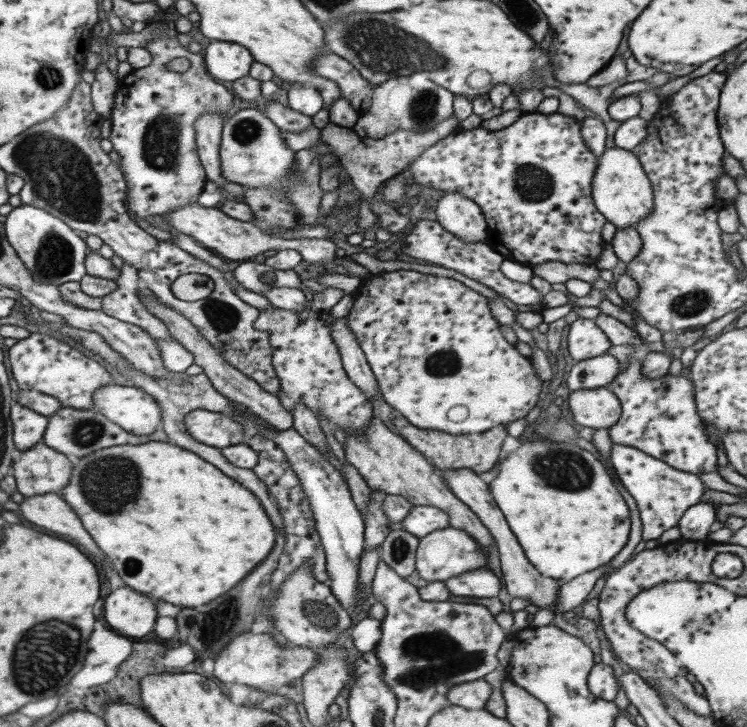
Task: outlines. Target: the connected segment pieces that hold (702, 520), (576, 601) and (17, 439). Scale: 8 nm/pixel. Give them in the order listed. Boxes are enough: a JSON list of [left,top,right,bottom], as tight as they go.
[[679,501,715,541],[553,564,607,612],[9,401,47,450]]

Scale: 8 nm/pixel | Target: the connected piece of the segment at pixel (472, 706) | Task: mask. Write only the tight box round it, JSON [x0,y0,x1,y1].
[446,679,491,710]

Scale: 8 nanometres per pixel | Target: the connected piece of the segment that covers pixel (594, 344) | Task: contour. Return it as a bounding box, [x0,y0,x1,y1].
[565,317,612,361]

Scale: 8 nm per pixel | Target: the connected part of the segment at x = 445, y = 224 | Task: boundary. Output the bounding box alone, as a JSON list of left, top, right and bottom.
[435,192,486,243]

